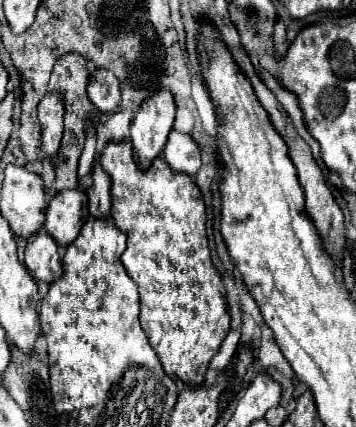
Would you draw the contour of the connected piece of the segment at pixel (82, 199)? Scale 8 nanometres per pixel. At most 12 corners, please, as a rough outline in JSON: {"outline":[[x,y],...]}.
{"outline":[[62,190],[48,204],[44,228],[60,246],[84,224],[86,193]]}

